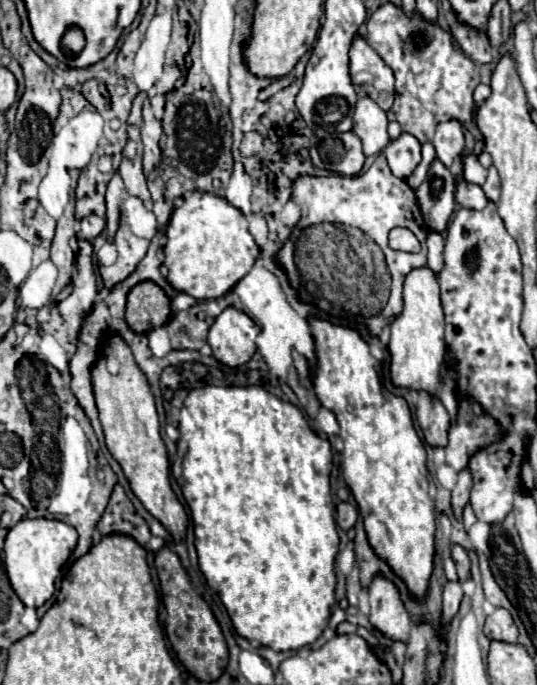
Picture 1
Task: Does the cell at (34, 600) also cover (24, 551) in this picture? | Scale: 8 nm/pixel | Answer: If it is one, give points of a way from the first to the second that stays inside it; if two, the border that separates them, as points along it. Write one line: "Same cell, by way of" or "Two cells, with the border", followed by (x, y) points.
Same cell, by way of (33, 577)

